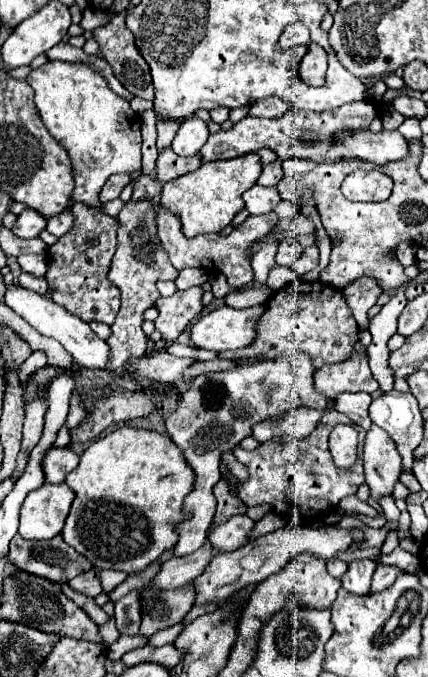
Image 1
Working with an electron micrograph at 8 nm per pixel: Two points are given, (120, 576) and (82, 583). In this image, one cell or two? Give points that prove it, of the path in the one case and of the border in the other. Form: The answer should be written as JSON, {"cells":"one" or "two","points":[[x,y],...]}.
{"cells":"two","points":[[97,571],[104,592]]}

